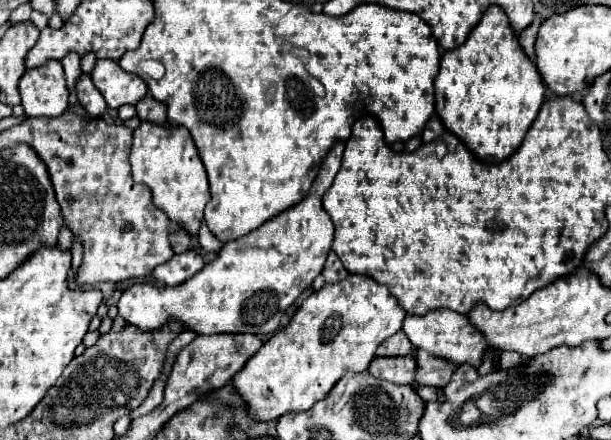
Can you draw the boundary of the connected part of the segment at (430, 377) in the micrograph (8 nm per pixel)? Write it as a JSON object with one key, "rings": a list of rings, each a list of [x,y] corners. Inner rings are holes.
{"rings":[[[423,349],[417,351],[417,375],[415,385],[433,385],[433,387],[445,387],[457,369],[457,363],[451,363],[443,357],[431,355]]]}

